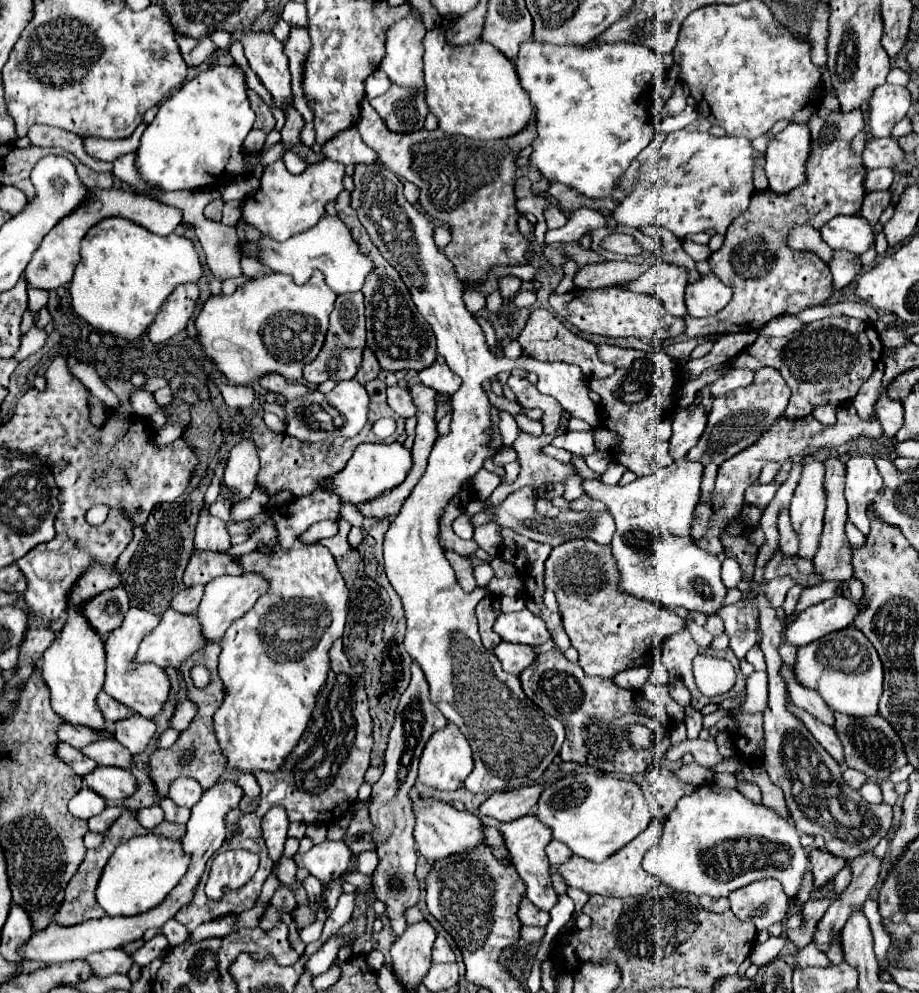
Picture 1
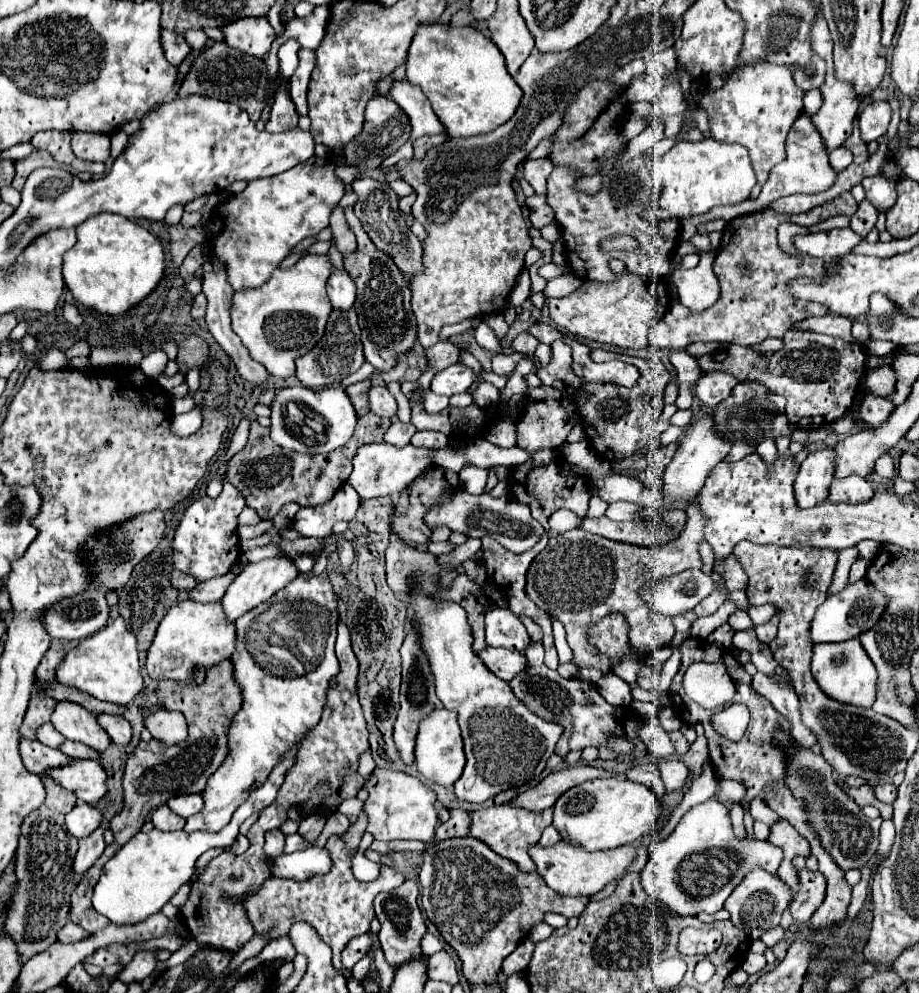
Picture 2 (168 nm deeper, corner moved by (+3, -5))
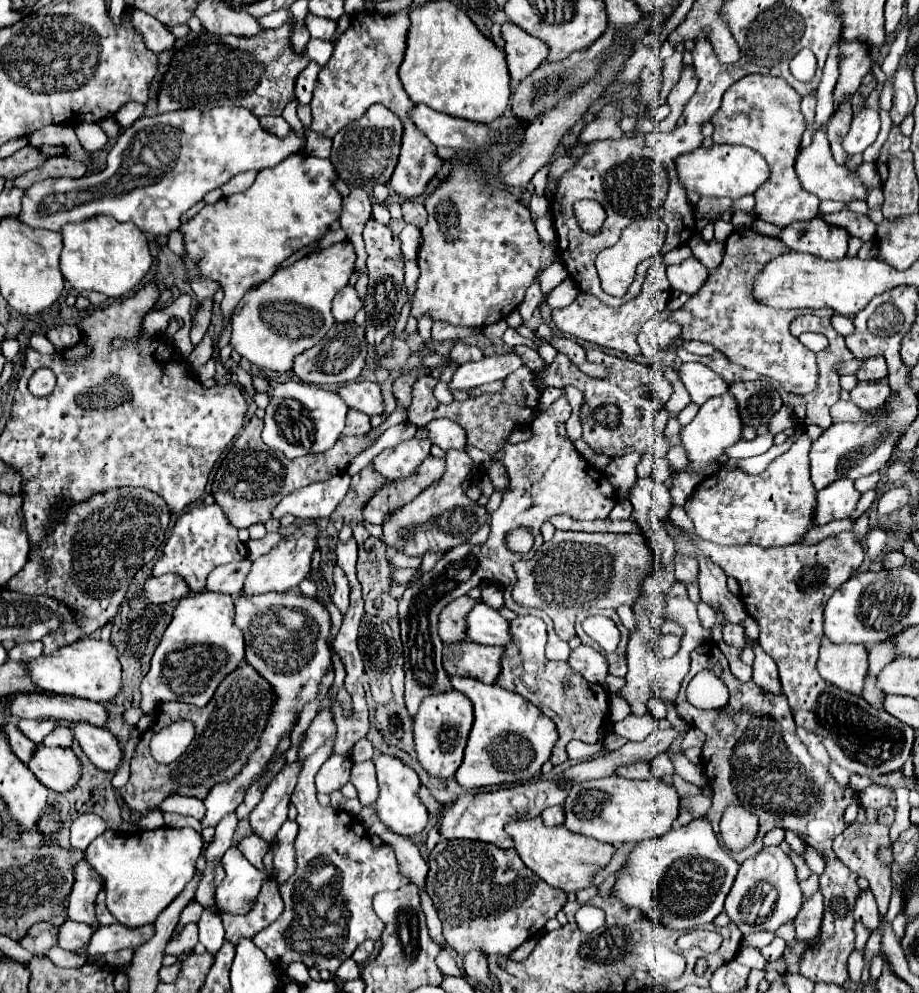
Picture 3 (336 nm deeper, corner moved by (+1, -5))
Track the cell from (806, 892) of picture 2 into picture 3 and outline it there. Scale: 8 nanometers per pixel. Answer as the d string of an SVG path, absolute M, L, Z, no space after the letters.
M818 889L814 895L804 899L802 909L798 911L798 917L794 919L796 939L808 941L808 943L814 941L822 923L822 913L824 913L824 901L822 901L822 891Z

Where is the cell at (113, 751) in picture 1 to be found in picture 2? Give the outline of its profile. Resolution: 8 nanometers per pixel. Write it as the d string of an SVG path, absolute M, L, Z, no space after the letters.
M64 741L58 749L62 753L66 753L68 757L72 757L72 759L94 759L94 757L100 757L100 753L96 753L94 749L82 745L82 743L74 743L74 741Z

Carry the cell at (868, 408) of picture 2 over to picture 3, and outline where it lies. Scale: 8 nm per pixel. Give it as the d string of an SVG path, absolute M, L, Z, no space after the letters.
M886 379L858 381L858 385L850 391L850 397L860 409L882 407L886 403L886 397L890 397L890 385Z

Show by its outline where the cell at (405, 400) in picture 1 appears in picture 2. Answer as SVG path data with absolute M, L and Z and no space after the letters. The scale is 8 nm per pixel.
M370 387L368 403L370 403L370 411L380 417L394 417L398 409L396 399L390 395L386 387Z

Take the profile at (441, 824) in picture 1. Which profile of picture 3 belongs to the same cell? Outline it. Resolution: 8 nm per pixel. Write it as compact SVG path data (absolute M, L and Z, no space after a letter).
M376 753L374 765L376 765L379 787L375 810L378 813L378 817L380 817L380 821L392 833L398 833L402 837L410 837L410 835L420 833L426 827L426 823L428 823L428 811L426 811L426 807L422 805L422 801L418 797L418 789L422 785L418 775L408 765L404 765L400 759L394 759L394 757L382 755L382 753Z

